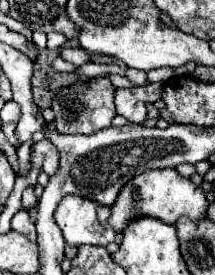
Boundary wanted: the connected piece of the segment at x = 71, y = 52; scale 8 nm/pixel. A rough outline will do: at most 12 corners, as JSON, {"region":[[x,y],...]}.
{"region":[[63,47],[59,57],[81,67],[91,59],[81,47]]}

